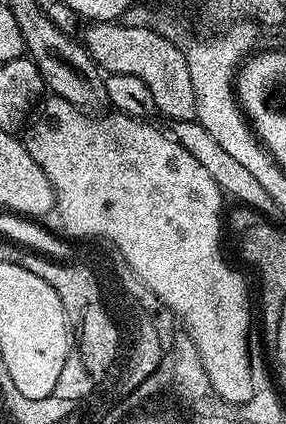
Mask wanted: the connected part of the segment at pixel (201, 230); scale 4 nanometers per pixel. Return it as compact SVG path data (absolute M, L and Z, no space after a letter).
M52 95L50 99L42 101L39 117L37 112L21 139L25 150L29 150L29 158L43 168L53 186L58 223L74 233L98 233L118 240L136 272L147 280L145 286L174 313L180 325L183 323L182 331L196 346L214 395L228 405L244 404L257 391L257 383L251 377L251 356L247 353L251 304L247 301L247 284L242 274L227 265L219 249L223 224L225 228L224 192L185 146L172 135L166 136L161 129L154 128L151 122L122 114L94 120L87 116L91 114L61 96Z

